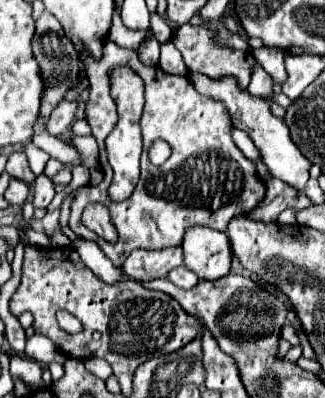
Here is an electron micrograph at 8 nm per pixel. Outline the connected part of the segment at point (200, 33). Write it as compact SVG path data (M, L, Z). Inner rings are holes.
M183 25L179 27L173 35L193 35L193 47L183 49L183 61L187 65L187 69L191 73L203 73L207 77L219 77L219 75L235 75L239 79L239 85L243 89L247 89L249 79L251 79L251 65L253 65L253 57L249 51L227 51L221 49L218 44L213 41L213 31L205 29L205 27L193 27L193 25Z

